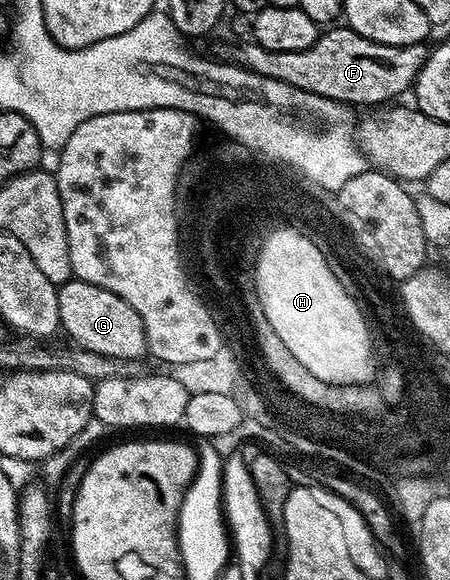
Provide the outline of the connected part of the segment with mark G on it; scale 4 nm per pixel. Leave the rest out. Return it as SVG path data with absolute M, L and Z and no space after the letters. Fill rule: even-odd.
M78 278L58 285L57 291L62 331L67 331L85 351L112 356L115 360L135 360L138 356L148 355L147 327L129 302L101 286L93 286Z

